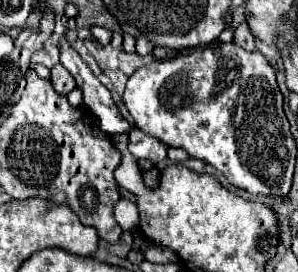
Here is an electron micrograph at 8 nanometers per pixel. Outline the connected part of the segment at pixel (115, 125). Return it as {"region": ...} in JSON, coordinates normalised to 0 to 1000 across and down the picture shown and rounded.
{"region":[[[208,136],[201,151],[201,232],[242,268],[262,320],[282,342],[282,386],[315,408],[315,423],[336,438],[342,482],[369,496],[396,489],[436,489],[443,460],[403,423],[369,335],[309,276],[295,239],[275,224],[275,210],[228,165],[228,143]]]}

